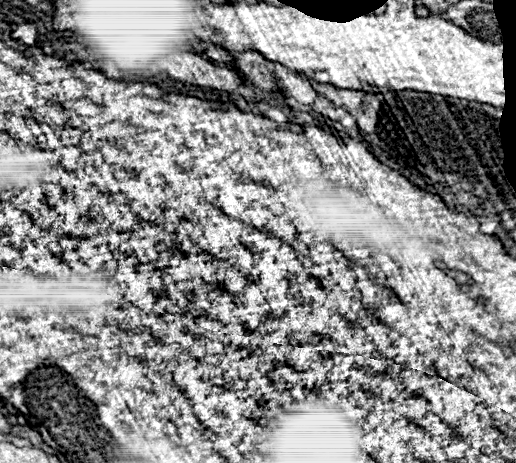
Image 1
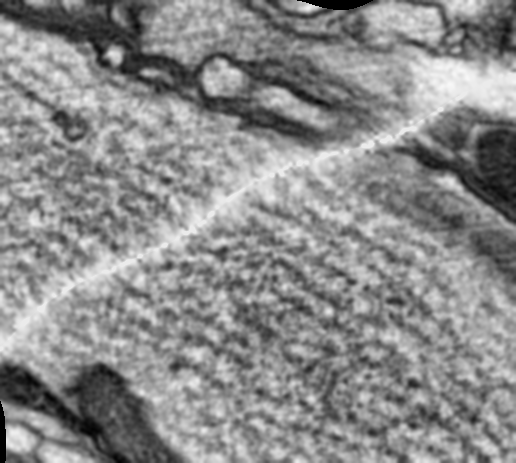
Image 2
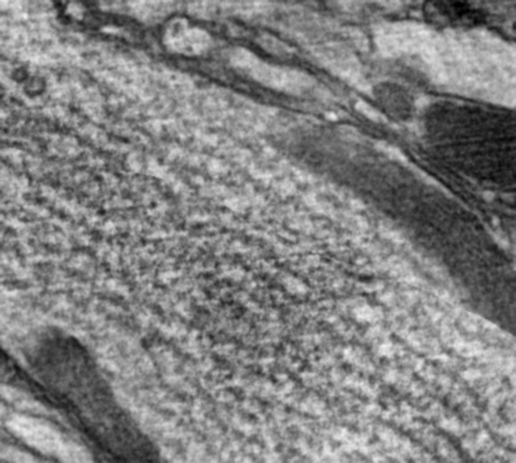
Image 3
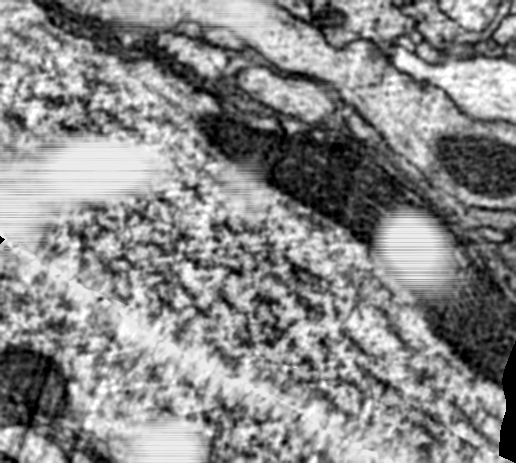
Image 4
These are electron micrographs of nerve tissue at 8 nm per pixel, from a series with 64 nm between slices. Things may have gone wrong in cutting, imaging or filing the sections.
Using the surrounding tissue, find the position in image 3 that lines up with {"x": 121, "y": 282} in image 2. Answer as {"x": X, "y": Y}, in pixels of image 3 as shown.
{"x": 95, "y": 259}

